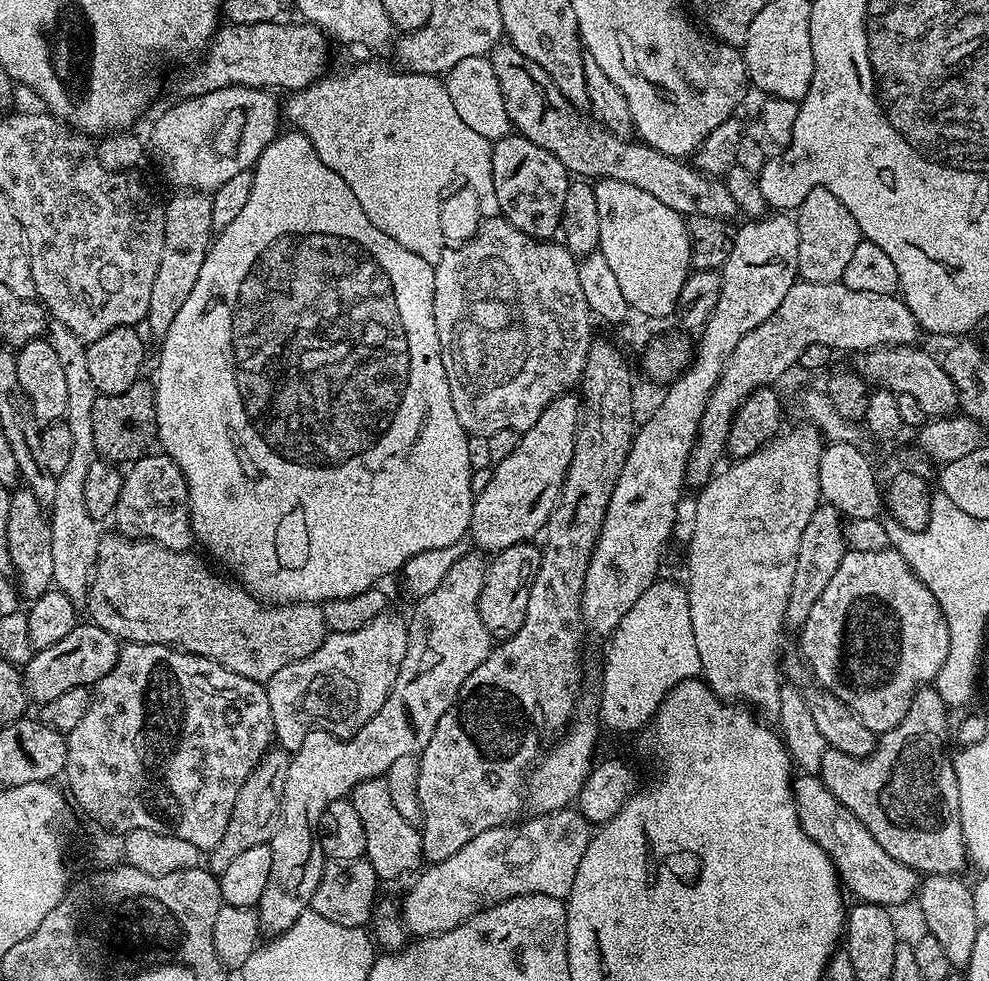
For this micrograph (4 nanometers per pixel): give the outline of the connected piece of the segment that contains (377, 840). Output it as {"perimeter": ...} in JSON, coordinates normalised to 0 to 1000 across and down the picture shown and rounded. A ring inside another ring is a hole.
{"perimeter":[[[379,791],[373,795],[364,795],[362,801],[356,803],[354,814],[363,837],[366,838],[366,847],[370,850],[368,873],[374,883],[378,883],[381,894],[385,898],[400,897],[412,889],[420,890],[427,881],[425,845],[422,841],[411,838],[406,830],[402,830],[398,813],[394,813],[394,801],[390,801],[388,792]]]}

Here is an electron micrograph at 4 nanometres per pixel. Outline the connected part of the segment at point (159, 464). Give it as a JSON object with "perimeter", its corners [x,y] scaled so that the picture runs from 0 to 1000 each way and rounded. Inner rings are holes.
{"perimeter":[[[165,463],[154,464],[141,465],[139,469],[128,474],[127,480],[124,482],[123,499],[119,504],[115,523],[116,541],[120,545],[128,546],[131,550],[155,550],[157,555],[168,557],[168,561],[189,563],[196,555],[194,529],[190,519],[190,492],[184,479],[180,479],[180,471],[176,471],[171,465]]]}

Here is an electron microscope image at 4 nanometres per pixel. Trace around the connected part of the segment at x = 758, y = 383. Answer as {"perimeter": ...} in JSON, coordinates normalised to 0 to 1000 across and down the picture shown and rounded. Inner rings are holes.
{"perimeter":[[[809,285],[791,304],[787,316],[770,328],[770,332],[762,332],[746,353],[742,353],[742,361],[736,363],[734,373],[730,377],[730,385],[722,393],[718,402],[718,410],[708,427],[708,438],[703,453],[700,455],[700,461],[696,464],[696,478],[694,489],[701,498],[707,499],[720,488],[725,480],[724,472],[734,461],[736,443],[740,428],[744,424],[744,419],[750,414],[750,410],[762,399],[763,396],[776,396],[784,392],[788,383],[793,383],[802,374],[803,376],[809,370],[809,362],[812,357],[823,350],[830,350],[849,359],[861,359],[869,361],[878,359],[882,355],[912,355],[922,353],[927,350],[926,347],[932,343],[930,329],[920,320],[920,316],[915,312],[913,305],[909,301],[900,300],[880,300],[873,296],[859,296],[852,287],[847,290],[824,290],[818,285]]]}

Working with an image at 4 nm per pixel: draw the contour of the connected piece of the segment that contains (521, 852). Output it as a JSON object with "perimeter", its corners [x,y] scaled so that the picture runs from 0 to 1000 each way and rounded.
{"perimeter":[[[578,822],[537,834],[511,860],[515,845],[496,844],[475,854],[463,871],[455,871],[455,875],[442,881],[433,881],[414,903],[408,923],[403,923],[410,947],[421,956],[446,954],[487,927],[521,913],[552,911],[570,917],[576,911],[576,903],[580,903],[584,879],[588,879],[588,871],[593,871],[593,862],[601,851],[600,841]]]}

